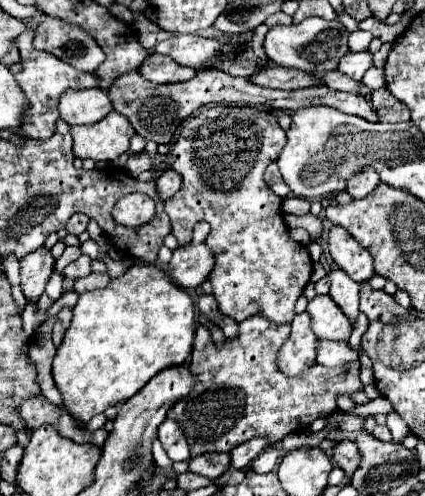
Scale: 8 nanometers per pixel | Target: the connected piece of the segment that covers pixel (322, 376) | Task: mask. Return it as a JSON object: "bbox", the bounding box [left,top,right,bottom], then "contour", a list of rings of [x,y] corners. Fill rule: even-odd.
{"bbox":[170,317,362,457],"contour":[[[256,317],[242,321],[238,325],[238,335],[226,339],[224,345],[218,347],[214,345],[210,327],[198,325],[190,357],[190,371],[196,377],[196,385],[170,409],[178,411],[176,419],[188,439],[190,457],[210,451],[232,451],[256,435],[268,435],[278,443],[288,433],[304,433],[314,419],[330,417],[338,409],[338,393],[352,395],[354,391],[362,391],[358,377],[360,363],[354,363],[348,375],[342,367],[328,369],[324,365],[314,365],[298,377],[286,377],[276,365],[276,355],[288,339],[288,333],[290,325],[274,325],[268,323],[268,319]]]}

